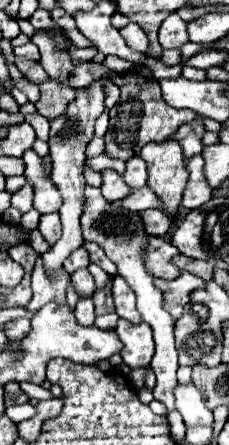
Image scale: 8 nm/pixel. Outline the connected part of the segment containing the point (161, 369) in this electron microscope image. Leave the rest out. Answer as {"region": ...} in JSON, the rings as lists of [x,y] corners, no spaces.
{"region":[[[87,184],[83,214],[81,214],[81,228],[83,228],[83,238],[87,242],[95,242],[101,248],[105,248],[105,254],[117,264],[119,276],[123,276],[127,284],[133,288],[133,292],[137,294],[137,310],[143,322],[147,322],[153,328],[153,338],[155,338],[155,354],[151,360],[151,368],[157,376],[157,384],[153,388],[153,394],[159,402],[167,406],[167,410],[175,410],[173,388],[177,384],[177,376],[175,376],[177,348],[175,348],[175,338],[173,338],[173,320],[169,320],[169,314],[163,308],[163,296],[153,286],[153,276],[145,272],[145,264],[141,260],[141,250],[147,244],[147,234],[143,230],[141,216],[137,212],[121,212],[119,208],[113,208],[107,200],[103,200],[99,188],[93,188]]]}

